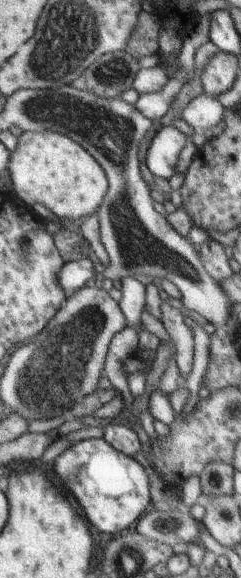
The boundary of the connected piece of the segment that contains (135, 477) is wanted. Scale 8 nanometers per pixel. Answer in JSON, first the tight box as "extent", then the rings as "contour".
{"extent":[54,438,151,534],"contour":[[[103,438],[76,442],[54,461],[62,484],[78,498],[94,528],[118,534],[148,512],[151,504],[150,478],[146,468],[132,457],[117,452]]]}

